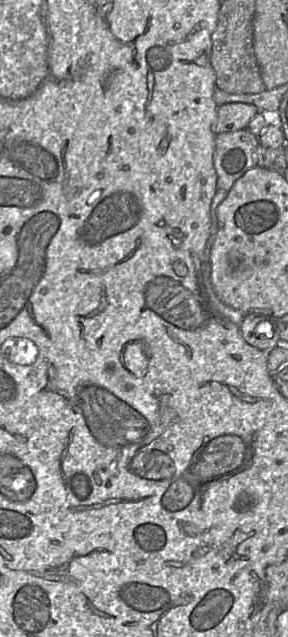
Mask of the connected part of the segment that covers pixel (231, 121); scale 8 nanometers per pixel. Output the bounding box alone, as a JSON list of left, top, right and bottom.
[213,102,258,135]

